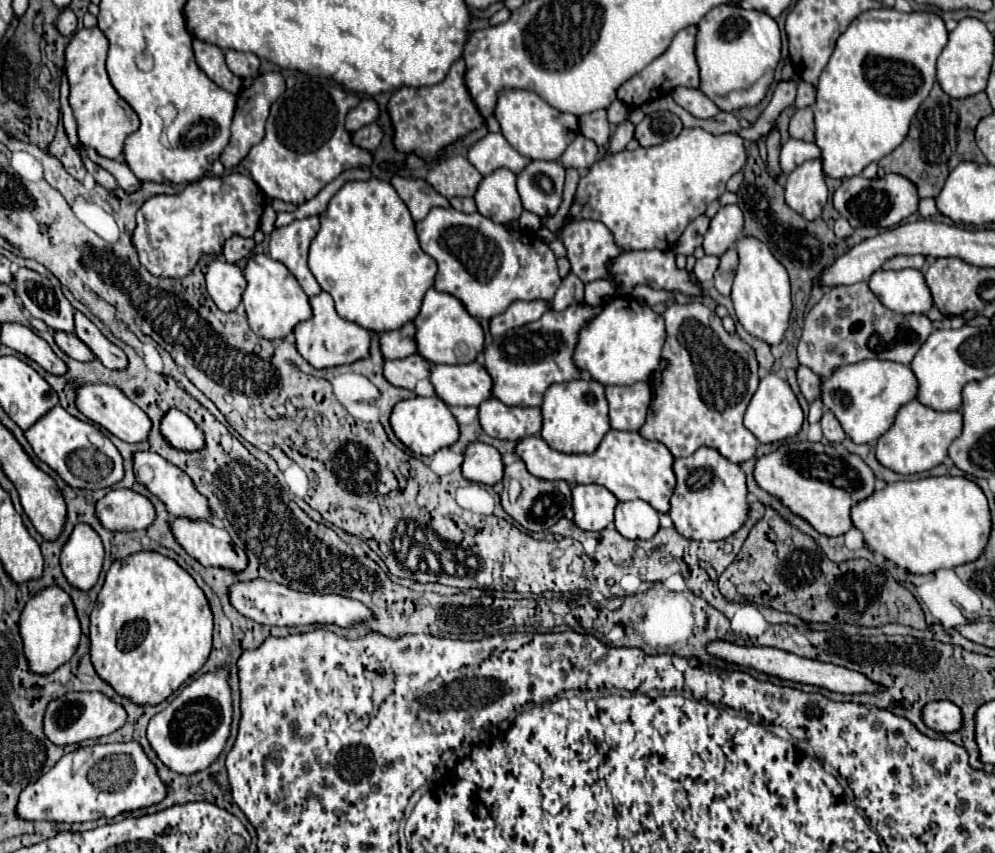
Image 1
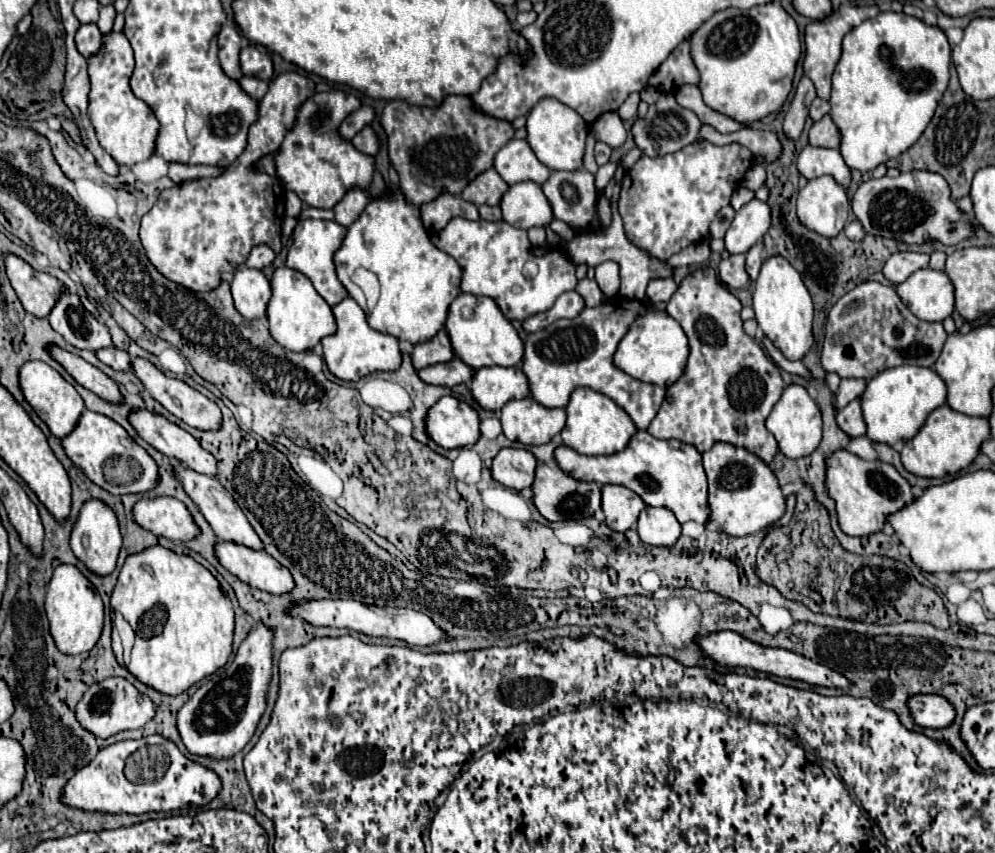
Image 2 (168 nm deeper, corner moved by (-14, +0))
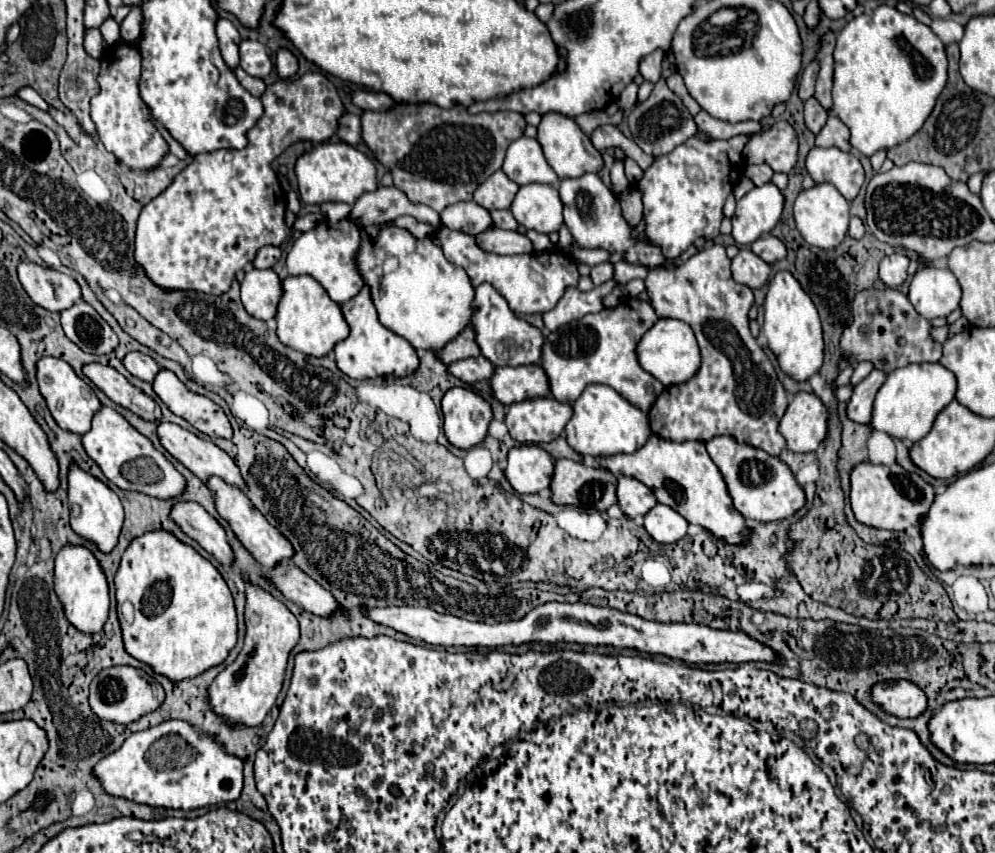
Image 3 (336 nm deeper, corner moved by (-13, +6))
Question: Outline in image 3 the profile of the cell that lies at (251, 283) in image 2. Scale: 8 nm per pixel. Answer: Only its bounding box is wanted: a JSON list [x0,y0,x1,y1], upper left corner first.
[240,269,282,321]

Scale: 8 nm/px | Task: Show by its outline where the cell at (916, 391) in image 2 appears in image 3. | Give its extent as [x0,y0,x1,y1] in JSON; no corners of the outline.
[870,363,956,443]

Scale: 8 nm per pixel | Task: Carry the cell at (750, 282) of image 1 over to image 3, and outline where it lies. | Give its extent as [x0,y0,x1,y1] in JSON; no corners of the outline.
[764,271,824,381]

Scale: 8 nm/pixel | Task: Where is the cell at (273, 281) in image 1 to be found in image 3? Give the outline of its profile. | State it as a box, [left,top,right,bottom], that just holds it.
[276,275,350,357]

